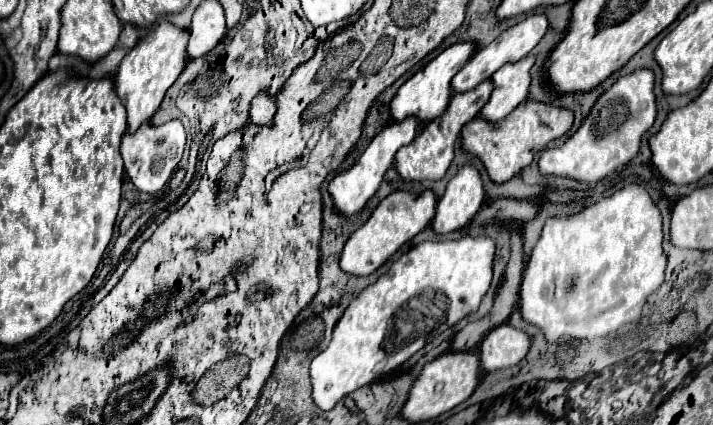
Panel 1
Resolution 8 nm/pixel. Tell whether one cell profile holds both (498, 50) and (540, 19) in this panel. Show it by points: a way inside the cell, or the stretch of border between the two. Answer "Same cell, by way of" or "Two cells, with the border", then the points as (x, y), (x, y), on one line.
Same cell, by way of (520, 40)

